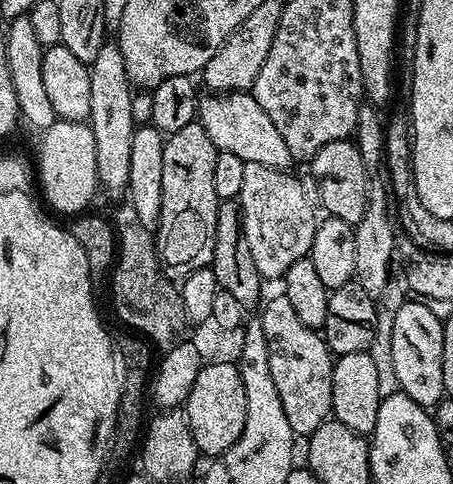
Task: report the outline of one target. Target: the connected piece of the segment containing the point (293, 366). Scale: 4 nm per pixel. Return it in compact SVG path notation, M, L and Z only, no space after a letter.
M284 295L268 301L261 306L263 309L260 314L268 347L268 371L272 371L272 383L276 383L276 392L280 395L280 404L284 406L288 427L292 427L295 438L306 439L316 431L316 427L331 420L334 411L332 371L336 357L326 346L325 336L301 322L300 315L296 315L292 303L288 303Z

